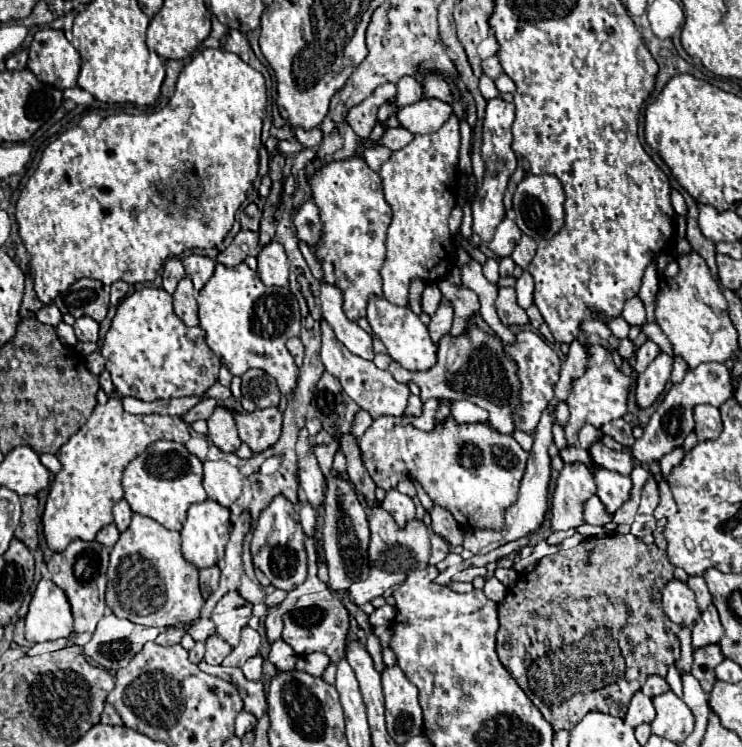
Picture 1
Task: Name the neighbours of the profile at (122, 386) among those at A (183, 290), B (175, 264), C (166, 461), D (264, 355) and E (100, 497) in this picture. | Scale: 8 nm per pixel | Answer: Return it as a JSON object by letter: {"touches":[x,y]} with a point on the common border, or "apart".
{"A":{"touches":[178,315]},"B":{"touches":[166,290]},"C":"apart","D":{"touches":[206,342]},"E":{"touches":[118,392]}}

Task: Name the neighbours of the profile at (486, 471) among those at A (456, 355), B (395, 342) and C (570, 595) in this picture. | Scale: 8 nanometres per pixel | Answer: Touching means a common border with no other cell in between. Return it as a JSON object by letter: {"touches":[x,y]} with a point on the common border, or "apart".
{"A":{"touches":[498,430]},"B":"apart","C":"apart"}

